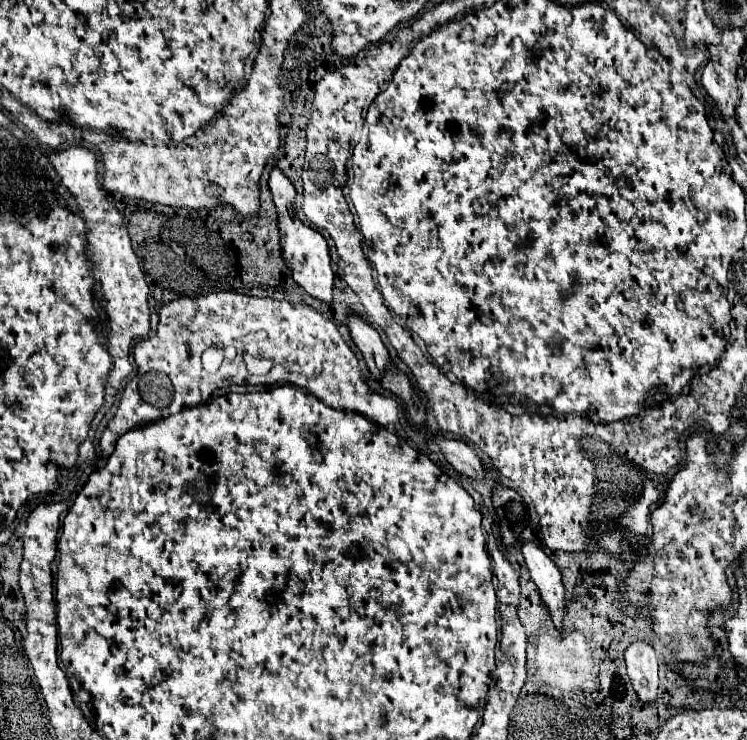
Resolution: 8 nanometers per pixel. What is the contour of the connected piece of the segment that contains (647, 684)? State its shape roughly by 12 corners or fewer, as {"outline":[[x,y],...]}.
{"outline":[[645,641],[625,651],[627,675],[643,703],[655,703],[659,661]]}

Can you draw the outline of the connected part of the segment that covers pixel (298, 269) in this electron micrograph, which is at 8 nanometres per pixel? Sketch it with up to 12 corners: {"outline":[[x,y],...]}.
{"outline":[[273,167],[281,255],[291,277],[331,303],[333,269],[323,235],[293,205],[293,183]]}

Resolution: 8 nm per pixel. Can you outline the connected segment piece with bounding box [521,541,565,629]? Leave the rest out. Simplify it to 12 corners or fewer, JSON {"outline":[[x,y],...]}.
{"outline":[[535,543],[521,553],[561,629],[565,593],[557,565]]}

